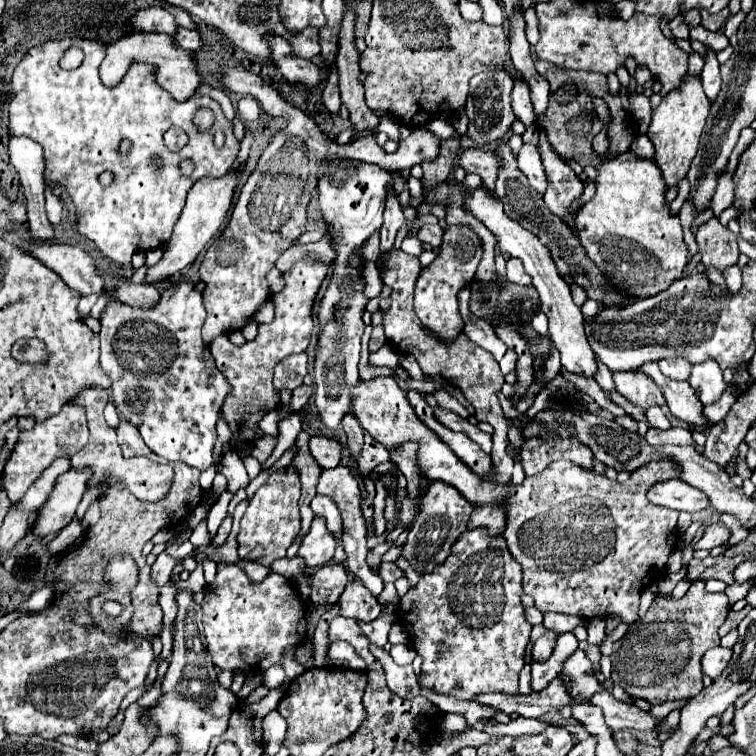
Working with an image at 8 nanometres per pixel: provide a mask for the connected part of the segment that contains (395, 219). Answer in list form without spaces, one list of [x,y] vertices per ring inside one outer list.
[[[387,187],[387,201],[385,201],[383,217],[385,217],[385,221],[381,227],[381,251],[391,251],[393,243],[395,243],[395,233],[399,231],[399,227],[405,221],[403,209],[397,199],[397,191],[393,187]]]

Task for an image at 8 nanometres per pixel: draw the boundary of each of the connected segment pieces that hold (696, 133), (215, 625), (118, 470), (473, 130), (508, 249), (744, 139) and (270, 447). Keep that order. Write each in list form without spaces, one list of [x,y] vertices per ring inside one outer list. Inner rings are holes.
[[[685,75],[681,85],[669,91],[669,95],[663,97],[661,105],[653,109],[653,119],[647,137],[655,145],[655,163],[661,167],[669,187],[677,185],[679,179],[685,177],[685,171],[689,171],[689,165],[699,147],[701,131],[709,117],[709,109],[711,109],[711,101],[703,91],[703,83],[699,75]]]
[[[219,565],[217,577],[205,589],[203,609],[204,635],[213,663],[225,671],[243,671],[245,675],[263,673],[271,665],[281,665],[287,679],[293,681],[307,671],[295,659],[295,649],[307,637],[307,609],[299,601],[295,587],[283,575],[269,575],[261,583],[253,583],[237,565]]]
[[[89,387],[81,395],[77,395],[75,403],[81,405],[85,409],[85,413],[87,413],[87,425],[89,425],[91,437],[89,437],[89,443],[85,445],[85,449],[71,457],[71,469],[87,469],[87,467],[91,467],[93,475],[87,481],[87,489],[103,487],[101,495],[105,495],[109,489],[115,487],[115,489],[120,488],[131,491],[141,501],[157,503],[171,491],[173,469],[167,463],[155,463],[155,461],[151,461],[147,457],[135,457],[135,459],[127,460],[123,458],[121,449],[117,445],[115,429],[111,429],[103,419],[103,407],[107,405],[107,401],[109,401],[109,393],[105,389],[101,389],[101,387]],[[107,473],[109,473],[109,477],[105,477]]]
[[[509,69],[487,71],[471,79],[469,83],[469,99],[467,99],[467,115],[469,115],[469,137],[475,147],[485,147],[487,143],[495,143],[505,137],[515,115],[511,109],[511,91],[513,91],[513,73]]]
[[[455,169],[453,173],[453,181],[455,185],[461,189],[463,195],[463,209],[467,213],[471,213],[475,219],[479,219],[497,239],[501,253],[509,253],[511,257],[517,257],[523,261],[525,271],[531,275],[533,279],[533,287],[539,293],[541,299],[541,311],[549,317],[549,333],[551,339],[555,341],[559,353],[561,353],[561,365],[573,373],[573,375],[587,375],[587,377],[595,377],[597,373],[597,361],[595,361],[595,353],[589,347],[589,341],[585,337],[583,331],[583,313],[581,309],[573,303],[571,293],[569,293],[569,285],[565,283],[565,279],[561,277],[561,273],[555,267],[555,261],[549,253],[549,249],[541,243],[541,239],[537,239],[537,235],[533,235],[531,231],[523,229],[519,221],[511,219],[503,207],[501,207],[501,199],[493,197],[489,191],[485,191],[483,187],[477,187],[473,193],[467,193],[467,187],[463,185],[465,175],[461,175],[461,169]]]
[[[747,127],[747,129],[741,131],[739,141],[737,141],[737,145],[735,145],[735,149],[733,149],[731,157],[729,157],[729,163],[727,163],[727,167],[725,167],[725,173],[731,173],[731,171],[737,167],[737,161],[739,161],[741,153],[745,151],[745,147],[749,147],[749,145],[753,143],[753,139],[755,139],[755,131],[753,131],[751,127]]]
[[[264,436],[255,442],[251,455],[260,463],[268,459],[278,442],[277,436]]]

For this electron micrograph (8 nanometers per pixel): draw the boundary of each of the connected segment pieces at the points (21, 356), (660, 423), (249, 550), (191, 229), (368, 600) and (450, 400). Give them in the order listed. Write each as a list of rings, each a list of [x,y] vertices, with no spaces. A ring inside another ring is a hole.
[[[19,339],[13,345],[13,359],[21,361],[21,363],[45,363],[49,357],[49,351],[45,349],[45,343],[41,339]],[[27,345],[27,351],[21,353],[19,349]]]
[[[653,406],[646,411],[646,419],[651,427],[658,429],[669,429],[671,424],[667,417],[663,414],[659,406]]]
[[[293,467],[287,471],[277,471],[269,477],[269,481],[259,487],[255,497],[251,499],[243,519],[241,519],[241,531],[239,531],[239,557],[243,560],[256,561],[266,567],[271,561],[285,557],[289,545],[293,543],[293,537],[299,533],[299,477]]]
[[[239,169],[239,171],[227,171],[223,177],[203,177],[191,187],[191,191],[187,195],[187,205],[185,205],[181,217],[177,219],[177,223],[173,227],[173,235],[167,241],[167,249],[165,249],[161,261],[147,271],[147,279],[145,279],[147,283],[165,281],[171,275],[189,267],[199,257],[199,253],[205,249],[205,245],[217,235],[219,227],[223,225],[227,211],[231,207],[233,189],[237,187],[241,173],[243,171]]]
[[[351,581],[341,599],[341,615],[351,617],[351,619],[361,619],[361,621],[373,621],[383,613],[383,605],[377,601],[377,597],[359,581]]]
[[[437,389],[434,392],[434,396],[441,407],[449,409],[450,411],[455,411],[455,413],[463,417],[463,419],[468,418],[469,413],[467,409],[461,403],[459,403],[459,401],[457,401],[453,395],[450,395],[444,389]]]

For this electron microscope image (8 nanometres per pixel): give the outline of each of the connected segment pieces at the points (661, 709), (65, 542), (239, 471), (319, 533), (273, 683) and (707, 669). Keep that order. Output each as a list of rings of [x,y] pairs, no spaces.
[[[682,699],[682,700],[675,700],[675,701],[666,701],[662,703],[662,705],[653,705],[649,712],[652,714],[654,717],[663,719],[665,718],[671,711],[675,709],[680,709],[684,707],[688,702],[689,699]]]
[[[71,521],[67,527],[63,527],[57,535],[55,535],[55,539],[53,541],[49,541],[47,543],[47,551],[49,553],[53,553],[53,555],[57,555],[57,553],[63,553],[79,535],[83,533],[83,529],[81,529],[81,523],[79,521]]]
[[[235,449],[225,453],[223,471],[221,473],[227,477],[227,481],[229,481],[227,491],[231,491],[231,493],[235,493],[237,489],[249,485],[249,477],[247,477],[245,465],[243,465],[243,461],[241,461],[241,457],[239,457],[239,453]]]
[[[315,515],[311,529],[303,537],[303,543],[299,547],[299,557],[305,559],[307,567],[317,567],[329,563],[333,551],[335,551],[335,537],[329,533],[325,519]]]
[[[271,667],[271,669],[265,671],[265,675],[263,675],[263,687],[265,687],[265,689],[279,687],[283,681],[285,681],[285,673],[281,671],[281,667]]]
[[[713,647],[713,649],[709,649],[703,655],[703,659],[701,659],[703,673],[709,675],[711,679],[715,679],[727,667],[729,659],[731,659],[731,651],[729,649],[725,649],[725,647]]]

